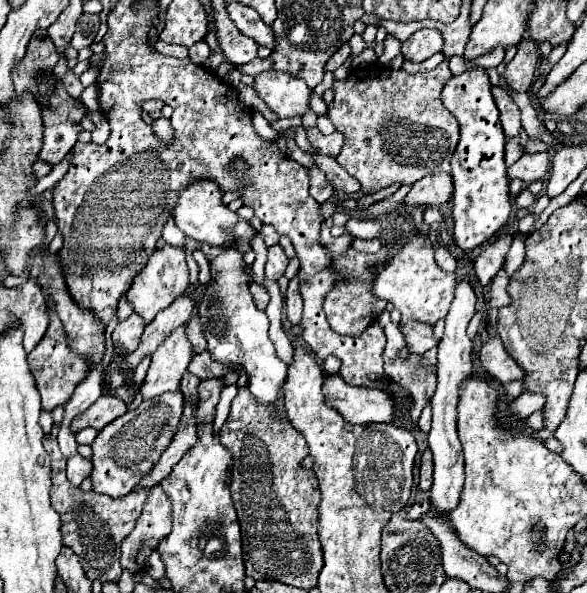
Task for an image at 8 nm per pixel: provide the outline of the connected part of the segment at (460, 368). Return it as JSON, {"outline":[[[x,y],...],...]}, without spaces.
{"outline":[[[464,275],[456,285],[454,301],[446,315],[444,337],[438,343],[438,389],[432,399],[434,417],[432,417],[432,431],[428,435],[428,445],[434,453],[434,485],[430,489],[430,503],[434,505],[434,509],[442,513],[450,513],[454,505],[458,507],[458,499],[460,499],[462,483],[464,483],[464,455],[458,441],[458,433],[456,433],[456,405],[458,405],[460,383],[472,371],[472,357],[470,357],[472,341],[466,335],[466,327],[476,313],[474,307],[476,307],[476,295],[468,281],[468,275]]]}

